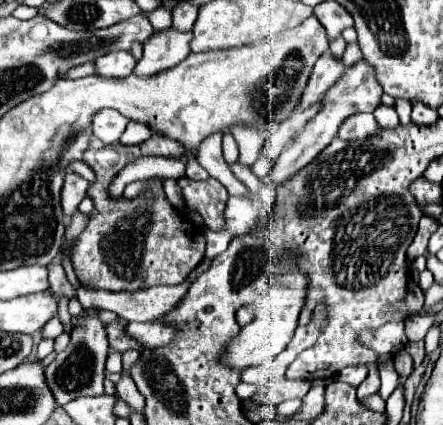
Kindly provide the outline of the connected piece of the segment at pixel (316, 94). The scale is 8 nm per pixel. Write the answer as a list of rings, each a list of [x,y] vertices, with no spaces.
[[[320,57],[310,73],[310,81],[308,81],[306,89],[302,91],[302,103],[298,103],[296,111],[304,111],[304,109],[312,107],[316,101],[320,101],[326,95],[326,89],[330,89],[330,85],[334,85],[334,81],[338,81],[342,71],[344,71],[342,61],[338,61],[334,57]]]

